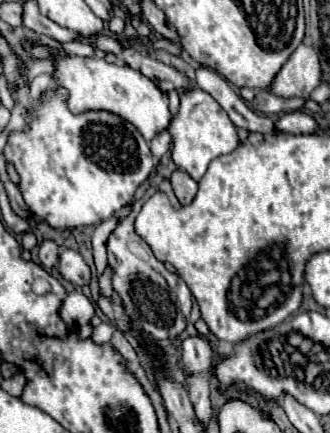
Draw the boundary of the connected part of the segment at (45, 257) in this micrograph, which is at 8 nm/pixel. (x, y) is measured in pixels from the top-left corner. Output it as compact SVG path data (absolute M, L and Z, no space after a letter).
M45 240L41 246L39 246L39 260L45 268L51 268L59 262L59 246L53 242L53 240Z

